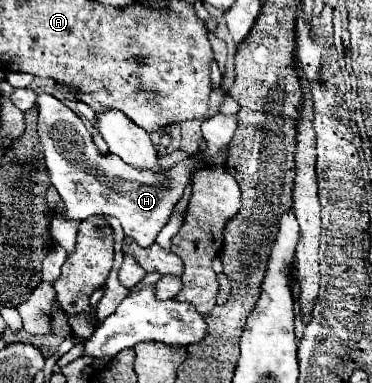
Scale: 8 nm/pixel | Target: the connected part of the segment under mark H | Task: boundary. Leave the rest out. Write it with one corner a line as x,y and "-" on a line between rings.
39,94
37,112
37,130
43,144
47,172
63,200
63,208
57,210
57,214
77,222
93,214
113,216
119,220
125,236
133,238
141,248
149,248
179,202
187,180
191,178
189,166
193,162
183,160
173,166
169,170
169,186
161,186
161,180
155,174
125,166
125,162
111,152
101,154
83,120
51,94

